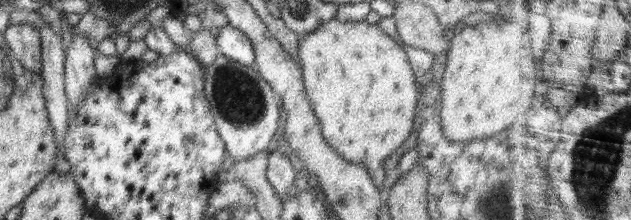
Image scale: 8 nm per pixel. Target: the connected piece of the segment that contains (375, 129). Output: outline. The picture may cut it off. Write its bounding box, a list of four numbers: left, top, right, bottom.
[297,18,419,168]

